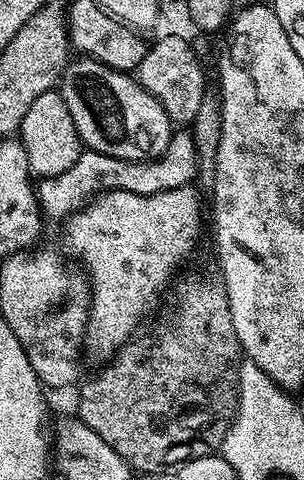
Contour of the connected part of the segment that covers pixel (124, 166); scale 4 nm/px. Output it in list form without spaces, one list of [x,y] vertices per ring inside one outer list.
[[[187,131],[172,132],[169,147],[165,147],[162,155],[153,161],[126,161],[87,149],[80,153],[77,163],[73,163],[69,171],[61,171],[61,175],[45,177],[38,182],[39,208],[44,218],[66,219],[100,193],[133,191],[133,195],[157,195],[161,191],[173,191],[173,187],[192,184],[198,172],[193,139]]]

